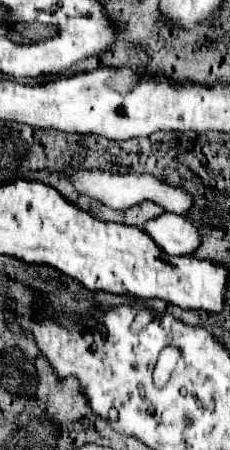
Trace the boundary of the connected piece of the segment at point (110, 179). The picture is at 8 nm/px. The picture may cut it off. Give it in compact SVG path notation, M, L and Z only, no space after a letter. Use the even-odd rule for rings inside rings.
M80 170L80 172L68 172L68 174L70 174L70 180L74 182L78 192L88 194L88 196L104 202L106 206L114 208L114 210L130 208L130 206L140 204L144 200L158 202L168 212L174 212L174 214L186 214L192 206L192 198L182 188L172 188L168 184L162 184L154 176L146 176L146 174L110 174L110 172L102 172L102 170L84 170L84 172Z

